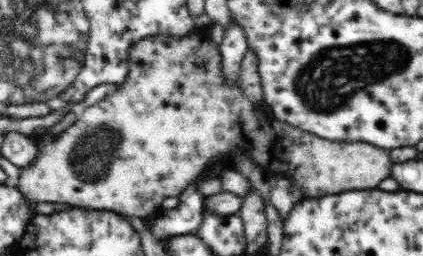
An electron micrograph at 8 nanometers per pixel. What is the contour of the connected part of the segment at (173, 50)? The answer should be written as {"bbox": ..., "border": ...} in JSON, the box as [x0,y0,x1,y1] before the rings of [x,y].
{"bbox":[18,32,392,220],"border":[[[190,32],[182,38],[172,38],[168,35],[147,36],[145,39],[136,41],[129,52],[128,76],[116,88],[108,93],[102,100],[85,108],[84,113],[77,117],[76,122],[72,126],[67,126],[60,136],[47,140],[45,143],[39,143],[39,150],[36,158],[30,166],[20,169],[18,190],[24,195],[31,208],[31,216],[38,215],[36,205],[38,203],[52,204],[68,204],[72,207],[81,207],[84,209],[94,209],[98,211],[113,211],[127,217],[136,217],[146,220],[155,211],[162,208],[162,203],[166,198],[172,196],[180,196],[186,186],[190,182],[194,182],[206,168],[210,168],[210,164],[220,163],[223,166],[229,166],[230,155],[232,150],[240,150],[247,154],[261,168],[265,169],[268,174],[280,174],[289,178],[296,186],[301,188],[304,196],[310,198],[320,198],[333,194],[340,194],[346,191],[378,189],[380,182],[384,178],[390,177],[392,170],[392,160],[390,160],[390,151],[379,146],[358,141],[355,143],[342,143],[340,141],[326,140],[313,135],[312,133],[290,126],[284,121],[280,121],[273,115],[270,106],[264,100],[259,104],[253,104],[244,96],[240,86],[236,81],[226,83],[224,75],[222,75],[222,57],[220,57],[219,45],[214,43],[212,39],[204,40],[195,33]]]}

